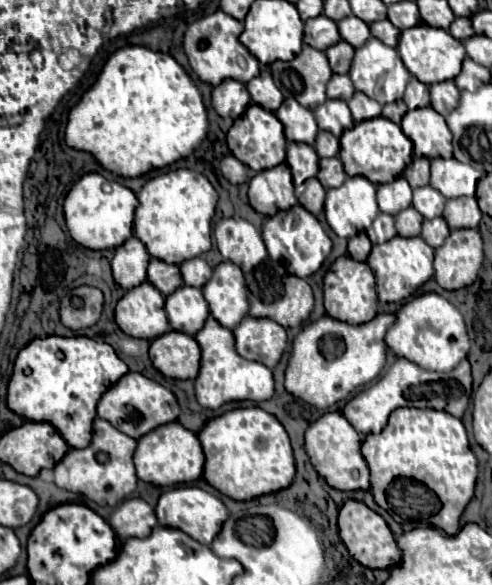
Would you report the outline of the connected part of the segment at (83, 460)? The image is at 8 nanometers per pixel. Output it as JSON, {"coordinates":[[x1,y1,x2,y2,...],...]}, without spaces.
{"coordinates":[[96,417,94,431,92,431,92,443,84,449,70,449,62,457,62,463,54,467,56,485,72,493,82,493,84,497,96,501,98,505,114,507,136,489,138,477,136,477,134,463,132,463,134,449,136,449,136,441,132,437,120,433,108,421]]}

